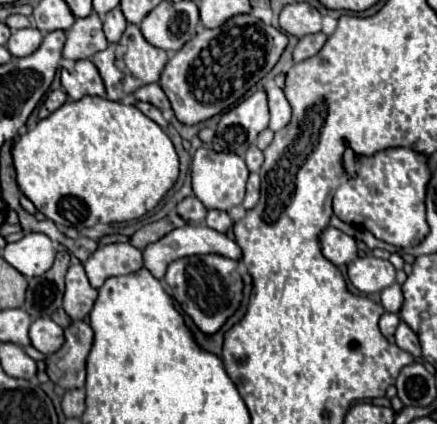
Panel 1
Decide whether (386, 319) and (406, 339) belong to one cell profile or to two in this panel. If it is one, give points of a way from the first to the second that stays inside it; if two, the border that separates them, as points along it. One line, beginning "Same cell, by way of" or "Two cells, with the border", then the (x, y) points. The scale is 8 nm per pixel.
Two cells, with the border (392, 340), (400, 320)

